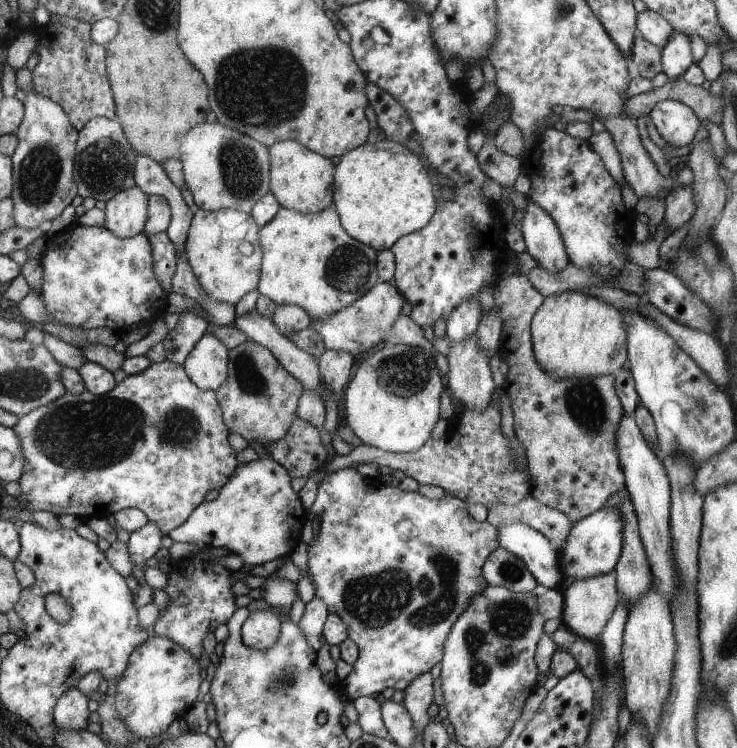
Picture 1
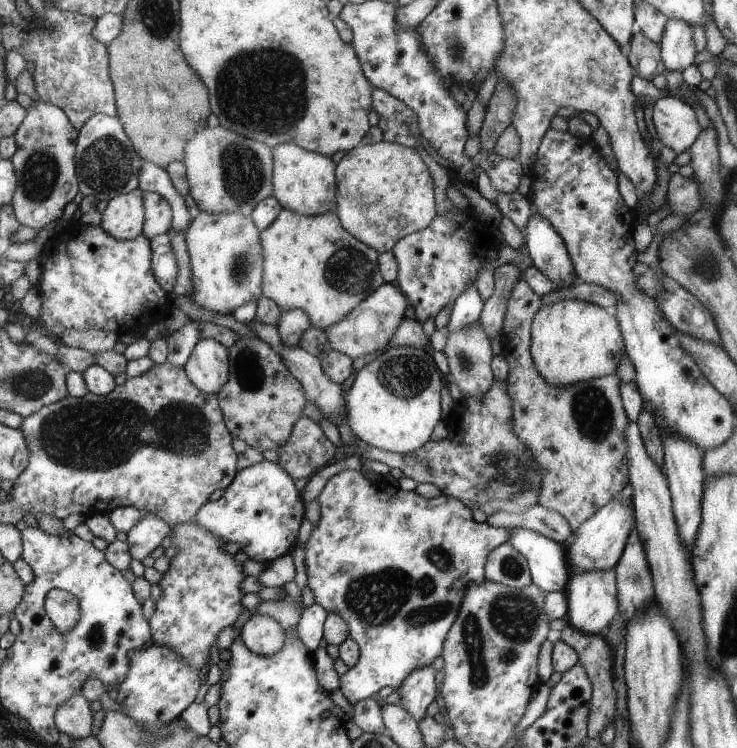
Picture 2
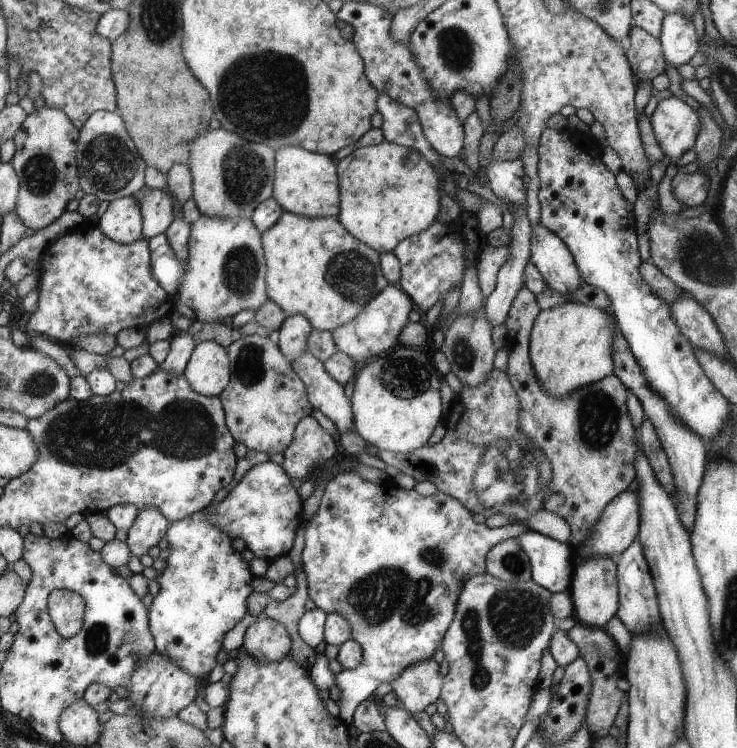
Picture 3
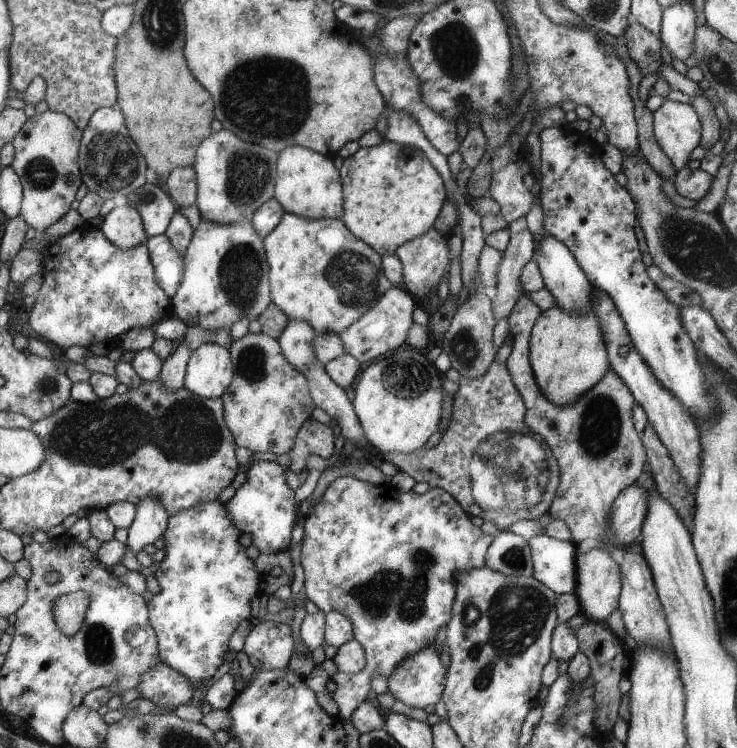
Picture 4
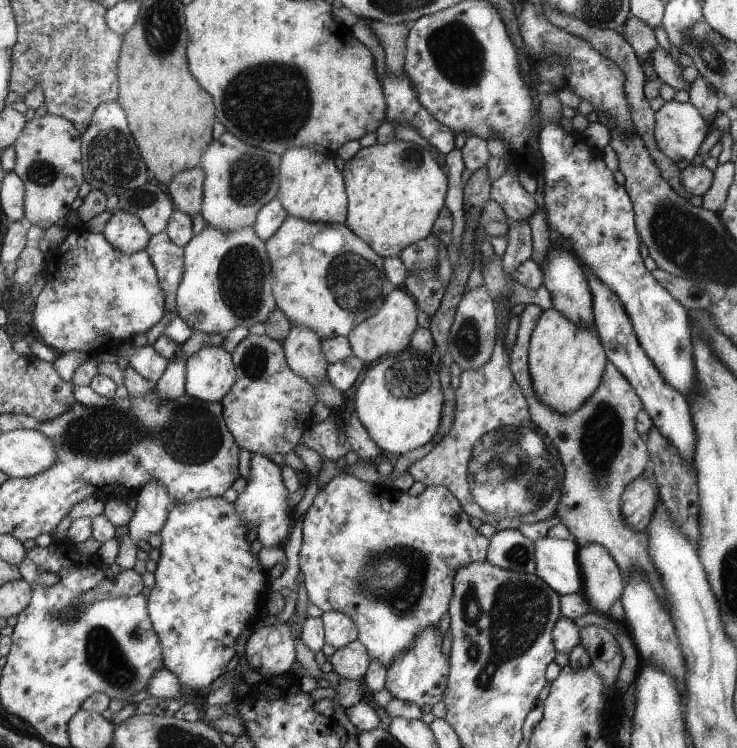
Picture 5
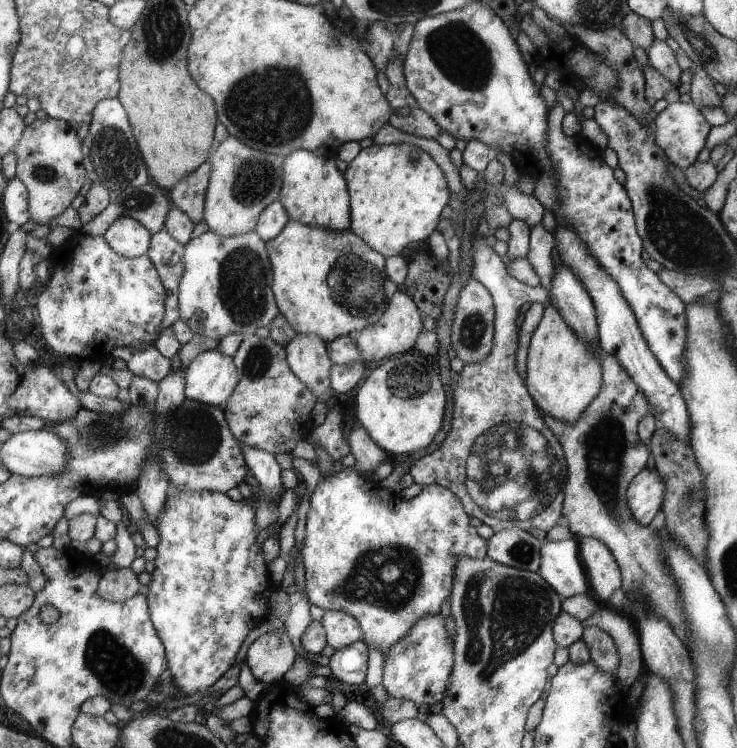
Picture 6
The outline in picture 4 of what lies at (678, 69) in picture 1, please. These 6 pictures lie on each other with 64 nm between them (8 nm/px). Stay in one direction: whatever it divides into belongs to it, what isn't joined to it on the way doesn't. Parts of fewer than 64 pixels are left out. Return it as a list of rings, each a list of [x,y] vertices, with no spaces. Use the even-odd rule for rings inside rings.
[[[678,1],[662,10],[660,42],[669,51],[671,58],[683,61],[694,49],[696,15],[691,1]]]

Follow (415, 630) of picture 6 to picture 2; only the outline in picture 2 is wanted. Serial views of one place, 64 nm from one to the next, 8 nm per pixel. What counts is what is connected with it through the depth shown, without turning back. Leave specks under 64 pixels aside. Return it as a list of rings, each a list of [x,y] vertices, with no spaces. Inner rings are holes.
[[[431,665],[415,669],[396,688],[400,694],[399,705],[407,710],[409,714],[412,714],[416,720],[420,719],[421,716],[425,716],[425,710],[427,710],[429,702],[435,700],[435,694],[437,694],[439,688],[439,684],[435,684],[435,673]]]

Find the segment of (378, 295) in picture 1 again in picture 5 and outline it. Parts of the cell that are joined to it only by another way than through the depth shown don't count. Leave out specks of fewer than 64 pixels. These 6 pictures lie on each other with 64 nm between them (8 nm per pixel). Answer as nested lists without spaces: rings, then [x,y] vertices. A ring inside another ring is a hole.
[[[395,287],[390,294],[387,294],[386,301],[379,306],[379,310],[375,310],[375,314],[359,322],[359,325],[345,336],[352,355],[362,363],[371,364],[373,360],[377,360],[387,352],[391,352],[391,355],[401,352],[409,344],[411,334],[417,329],[418,312],[417,304],[409,294],[406,294],[403,287]]]

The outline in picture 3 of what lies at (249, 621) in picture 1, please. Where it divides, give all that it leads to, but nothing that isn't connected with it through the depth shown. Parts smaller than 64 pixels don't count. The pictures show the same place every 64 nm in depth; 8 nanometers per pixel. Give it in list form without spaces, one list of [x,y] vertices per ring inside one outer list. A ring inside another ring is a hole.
[[[261,617],[245,630],[240,650],[259,663],[276,663],[288,654],[290,646],[285,626],[276,620]]]

